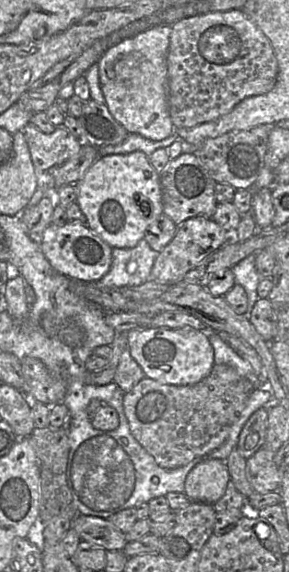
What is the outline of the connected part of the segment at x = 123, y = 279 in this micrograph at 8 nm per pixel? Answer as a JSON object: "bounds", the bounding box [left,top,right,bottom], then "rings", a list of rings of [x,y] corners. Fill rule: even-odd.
{"bounds":[87,238,157,289],"rings":[[[145,238],[133,248],[114,247],[110,270],[99,281],[87,283],[118,289],[141,285],[149,280],[157,256]]]}

